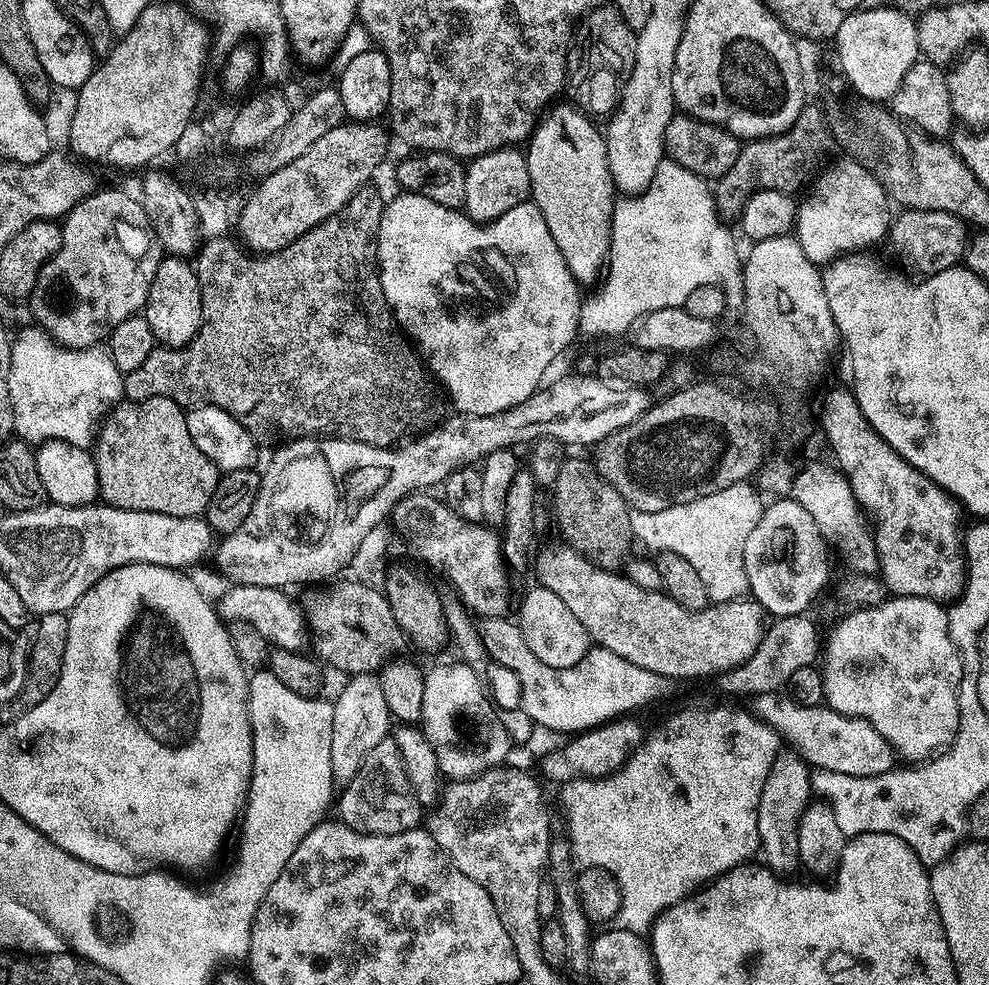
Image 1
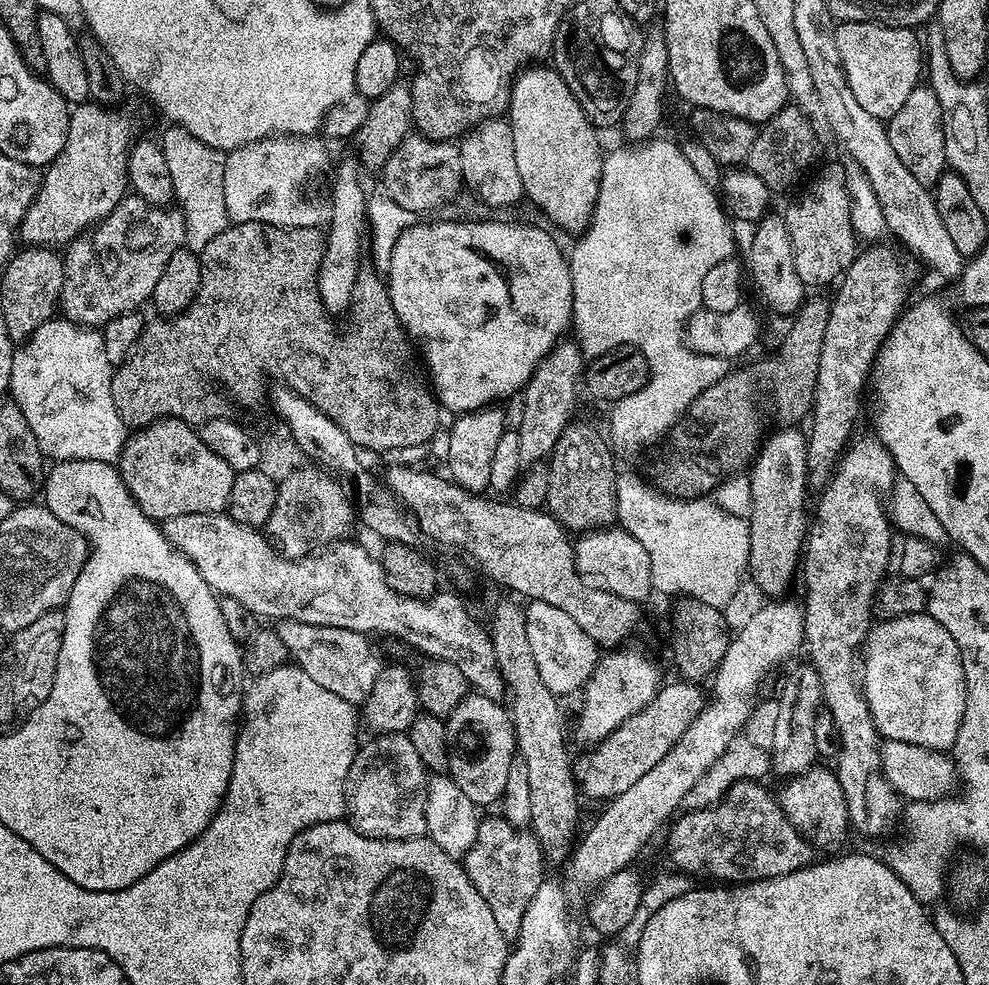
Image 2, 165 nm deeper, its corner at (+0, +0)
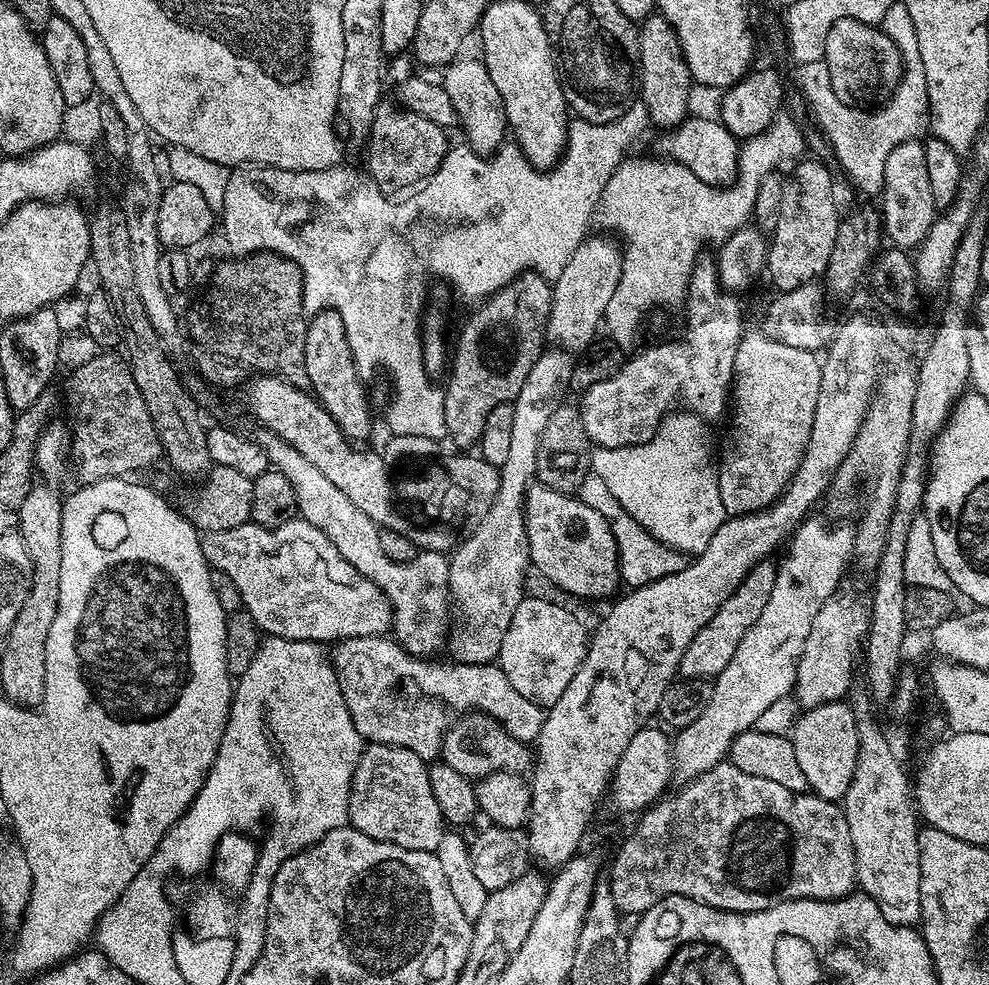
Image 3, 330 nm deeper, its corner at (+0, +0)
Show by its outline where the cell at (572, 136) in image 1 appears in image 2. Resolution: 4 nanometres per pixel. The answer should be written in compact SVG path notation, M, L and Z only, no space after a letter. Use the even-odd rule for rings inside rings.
M528 66L512 82L508 99L507 119L514 134L514 159L518 174L522 177L524 196L536 203L540 212L545 212L564 232L583 233L592 221L592 211L600 189L600 171L604 165L597 129L582 110L578 98L570 94L570 86L552 66Z

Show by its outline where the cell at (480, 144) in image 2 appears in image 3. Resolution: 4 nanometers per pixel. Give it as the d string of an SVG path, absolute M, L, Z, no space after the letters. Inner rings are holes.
M479 55L466 56L453 60L443 69L443 85L446 94L450 94L459 127L464 127L467 147L473 148L479 156L491 156L505 143L510 132L506 110L502 106L502 94L498 94L498 86L490 82L483 59Z

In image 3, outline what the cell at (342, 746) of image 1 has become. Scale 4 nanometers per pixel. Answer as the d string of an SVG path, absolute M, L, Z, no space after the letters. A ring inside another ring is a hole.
M545 350L540 353L538 362L534 362L534 370L530 370L530 374L526 374L526 382L522 382L522 390L518 390L516 399L512 401L512 409L514 410L514 435L510 441L510 451L506 462L499 465L500 470L500 489L498 490L498 498L494 498L494 506L490 506L490 510L486 514L486 518L482 518L482 522L475 525L471 529L472 532L468 537L461 539L457 543L454 551L451 553L448 561L448 591L451 599L454 601L454 608L460 611L460 620L464 624L455 625L454 635L450 640L450 648L452 644L453 661L461 664L491 664L499 657L500 647L502 646L502 638L506 638L506 630L510 630L510 618L514 618L514 610L518 610L518 602L525 599L526 591L524 592L524 575L530 572L530 561L528 559L528 539L526 538L526 522L524 521L524 499L528 493L528 488L534 483L536 474L536 467L538 466L538 442L542 442L542 434L546 431L546 422L550 422L550 414L554 414L554 410L558 410L558 406L565 399L564 395L569 395L570 389L568 386L568 379L572 373L572 365L574 363L574 356L571 352L563 350Z

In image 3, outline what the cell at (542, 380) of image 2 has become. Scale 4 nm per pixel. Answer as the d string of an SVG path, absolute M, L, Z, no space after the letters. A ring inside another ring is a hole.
M595 234L589 235L583 242L578 246L578 250L574 250L574 255L571 256L570 262L566 262L566 267L562 269L562 274L552 284L552 305L550 306L550 322L548 323L548 335L547 339L552 340L557 349L571 352L573 354L580 354L585 351L597 339L596 331L601 331L602 325L604 324L604 315L606 314L606 306L610 306L610 298L614 298L614 290L618 290L620 285L620 279L622 278L622 266L624 265L624 254L621 245L617 243L611 235L600 234L604 236L595 236Z

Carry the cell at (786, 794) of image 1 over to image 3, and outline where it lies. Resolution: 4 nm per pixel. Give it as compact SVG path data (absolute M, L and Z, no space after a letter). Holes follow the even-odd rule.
M837 591L836 595L822 606L822 610L818 610L814 623L810 625L806 646L802 646L802 658L796 667L794 689L794 700L801 709L843 701L849 695L848 687L852 684L852 671L856 666L858 668L858 657L866 640L870 608L854 593L844 591Z

